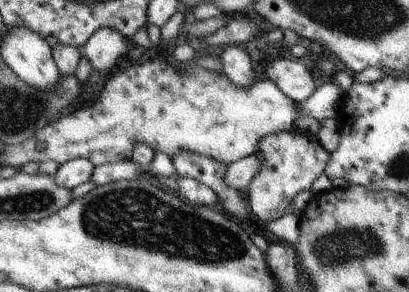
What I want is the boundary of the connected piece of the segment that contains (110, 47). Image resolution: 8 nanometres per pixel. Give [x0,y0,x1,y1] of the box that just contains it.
[81,27,128,71]

